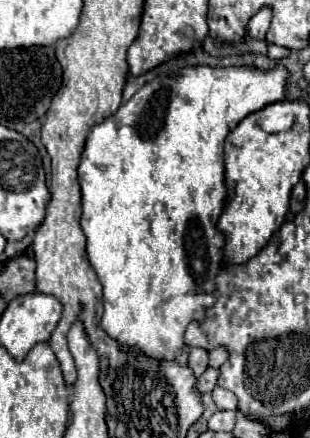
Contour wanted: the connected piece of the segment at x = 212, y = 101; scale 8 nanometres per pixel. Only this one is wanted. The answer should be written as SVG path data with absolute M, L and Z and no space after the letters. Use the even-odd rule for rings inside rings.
M277 66L269 72L261 72L257 68L187 68L177 78L157 78L151 84L145 84L129 102L125 102L115 116L107 118L105 122L91 128L85 150L81 154L81 168L79 168L79 184L81 184L81 228L87 238L87 258L91 266L95 268L99 282L103 286L103 320L101 328L119 342L119 346L125 352L143 352L145 356L151 356L155 360L175 360L179 354L187 352L183 334L191 322L203 322L203 316L207 308L215 304L215 276L219 272L221 260L223 260L223 246L225 236L217 228L219 216L223 214L225 202L227 202L227 186L225 186L225 158L223 158L223 142L233 126L237 126L247 114L261 110L263 106L285 100L285 68Z

